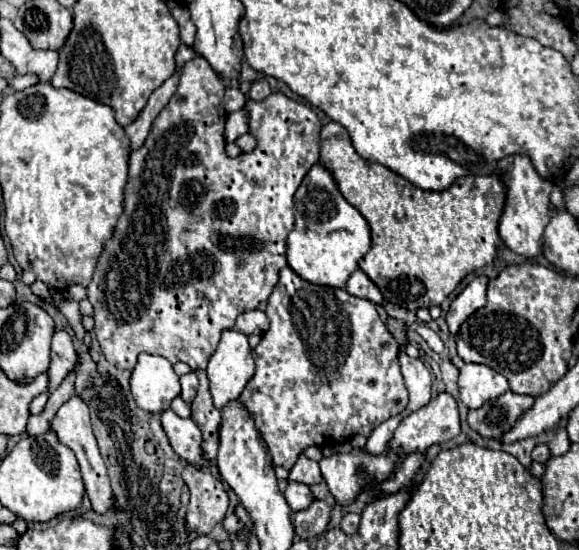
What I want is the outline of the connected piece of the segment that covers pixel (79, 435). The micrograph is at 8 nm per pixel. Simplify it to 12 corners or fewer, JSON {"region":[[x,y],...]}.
{"region":[[72,394],[50,430],[82,470],[92,508],[104,512],[114,494],[100,456],[90,410]]}

